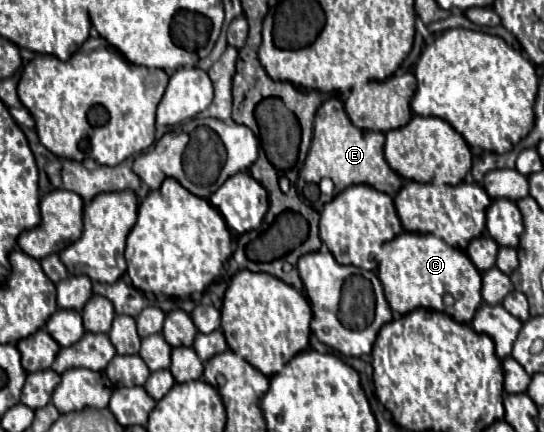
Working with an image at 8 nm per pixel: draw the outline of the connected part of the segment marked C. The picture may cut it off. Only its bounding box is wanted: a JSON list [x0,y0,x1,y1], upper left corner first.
[377,232,482,324]

